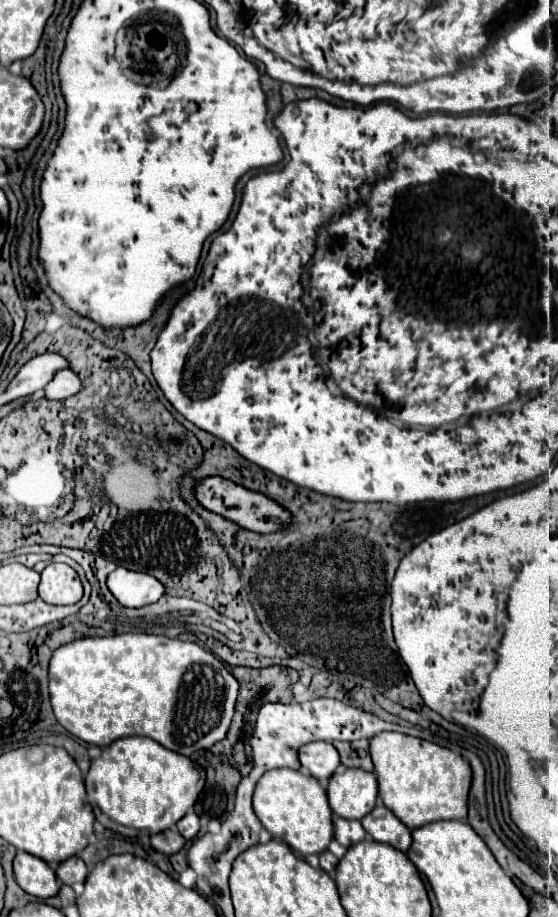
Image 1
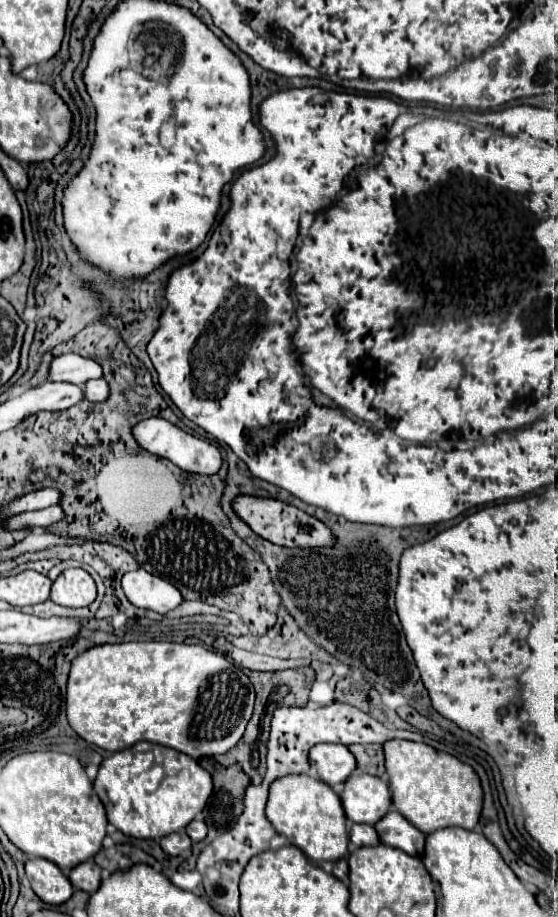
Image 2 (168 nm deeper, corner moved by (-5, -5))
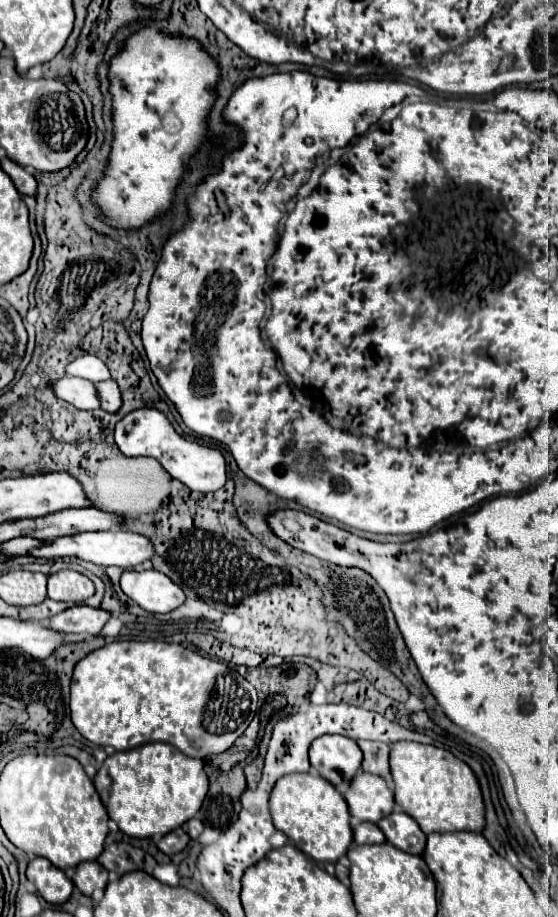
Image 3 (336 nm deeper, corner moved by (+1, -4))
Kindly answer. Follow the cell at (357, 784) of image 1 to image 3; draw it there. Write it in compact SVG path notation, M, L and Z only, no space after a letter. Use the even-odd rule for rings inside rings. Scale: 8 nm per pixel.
M358 771L352 779L348 793L344 795L352 817L361 823L378 823L394 809L394 793L388 789L388 783L372 773Z

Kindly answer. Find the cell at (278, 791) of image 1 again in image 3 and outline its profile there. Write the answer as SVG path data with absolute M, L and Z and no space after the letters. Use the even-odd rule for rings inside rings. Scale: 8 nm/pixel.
M294 773L278 779L270 795L270 813L274 827L286 833L296 847L318 863L336 863L342 855L346 855L352 843L348 805L336 787L320 775L314 777L310 773Z

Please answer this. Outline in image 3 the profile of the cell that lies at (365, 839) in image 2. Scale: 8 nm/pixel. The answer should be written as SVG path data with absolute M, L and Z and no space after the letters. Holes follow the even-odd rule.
M356 823L354 825L354 841L358 845L364 843L384 843L386 837L376 823Z

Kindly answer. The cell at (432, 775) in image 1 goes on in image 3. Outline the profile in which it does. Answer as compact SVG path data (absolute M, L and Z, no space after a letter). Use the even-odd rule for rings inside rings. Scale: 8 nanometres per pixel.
M400 741L392 745L390 769L394 777L396 803L404 809L404 813L416 817L426 835L436 831L480 833L484 829L484 801L478 779L474 771L450 751L434 745Z

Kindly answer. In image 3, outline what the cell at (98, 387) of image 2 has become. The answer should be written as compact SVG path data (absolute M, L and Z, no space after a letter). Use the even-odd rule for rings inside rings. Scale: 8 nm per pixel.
M102 381L98 383L98 393L100 393L100 401L102 401L102 409L108 413L116 413L122 405L122 395L120 395L120 387L116 381Z

